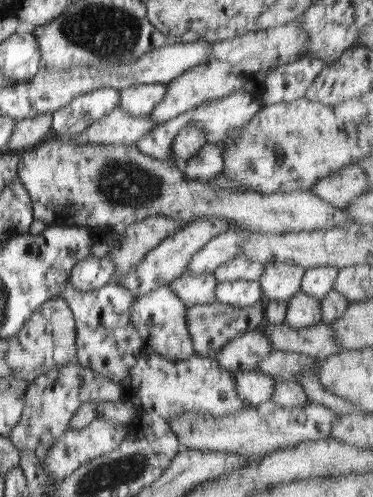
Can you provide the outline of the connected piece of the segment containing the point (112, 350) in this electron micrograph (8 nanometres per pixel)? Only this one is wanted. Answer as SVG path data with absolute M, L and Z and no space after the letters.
M67 277L60 297L68 302L77 326L76 362L112 382L124 382L146 349L136 326L131 323L131 307L136 295L118 283L108 283L99 291L78 291L71 287Z

